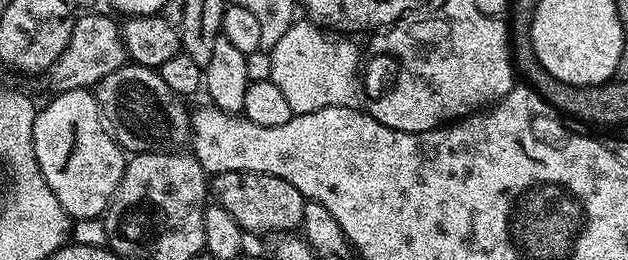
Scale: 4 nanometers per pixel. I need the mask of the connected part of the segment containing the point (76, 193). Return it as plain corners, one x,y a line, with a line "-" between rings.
91,89
68,90
51,97
43,108
41,105
37,109
32,126
34,157
40,166
40,174
44,174
44,182
48,182
52,194
56,194
56,202
60,202
62,209
75,221
96,219
105,213
116,186
120,186
120,178
126,169
127,153
111,136
98,108
98,100

